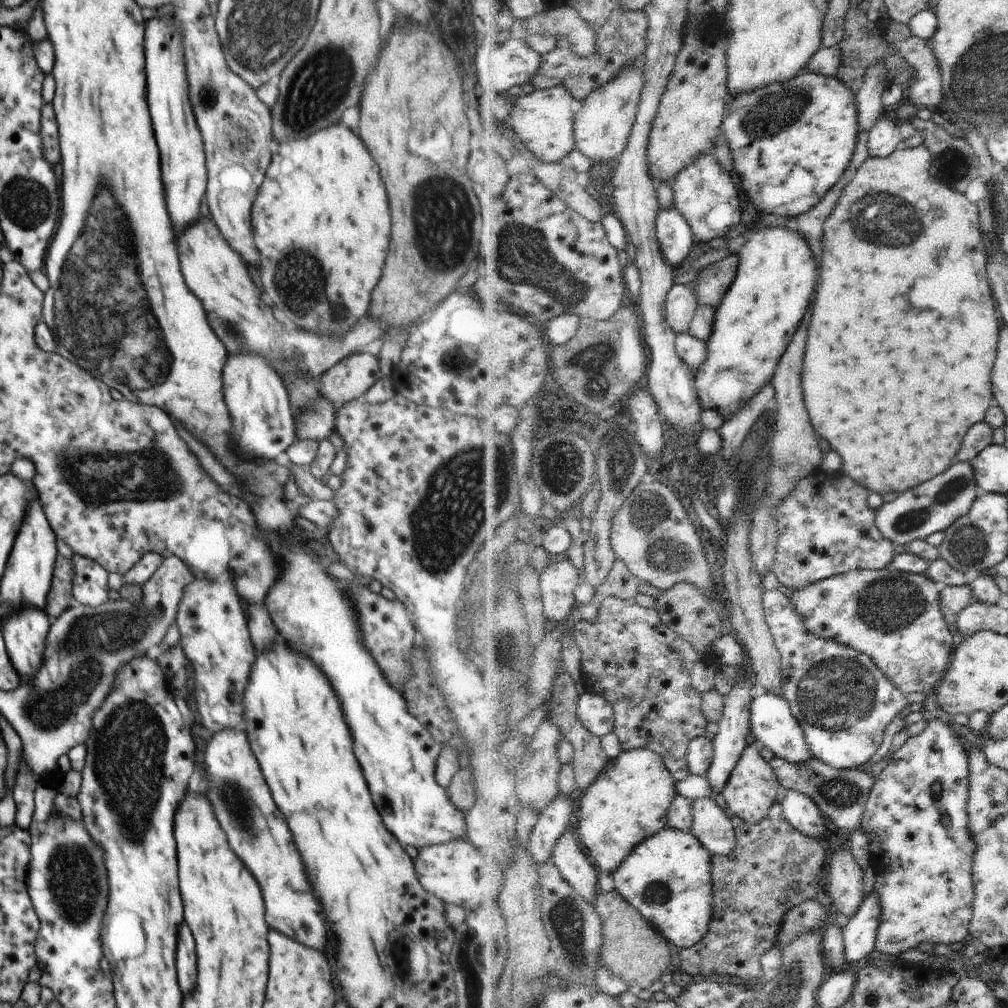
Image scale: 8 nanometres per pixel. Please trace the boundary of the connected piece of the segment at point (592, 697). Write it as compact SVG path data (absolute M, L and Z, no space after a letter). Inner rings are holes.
M583 694L577 713L584 726L598 736L606 737L616 728L615 706L603 694Z

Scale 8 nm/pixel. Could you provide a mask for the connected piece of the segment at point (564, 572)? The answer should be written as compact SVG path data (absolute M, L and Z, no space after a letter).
M572 558L548 566L540 576L544 614L549 620L561 623L569 617L576 602L576 590L581 578Z

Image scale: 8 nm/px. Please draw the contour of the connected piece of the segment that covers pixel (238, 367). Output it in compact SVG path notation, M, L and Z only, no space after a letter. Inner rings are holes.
M260 353L230 354L224 366L224 398L234 422L232 436L248 458L274 460L297 438L294 412L279 372Z

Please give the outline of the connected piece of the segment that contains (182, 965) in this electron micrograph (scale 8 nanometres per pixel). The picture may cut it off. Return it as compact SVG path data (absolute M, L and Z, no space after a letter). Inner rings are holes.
M180 926L180 942L176 952L176 968L178 968L178 982L184 994L190 994L196 988L196 948L194 938L188 926Z

